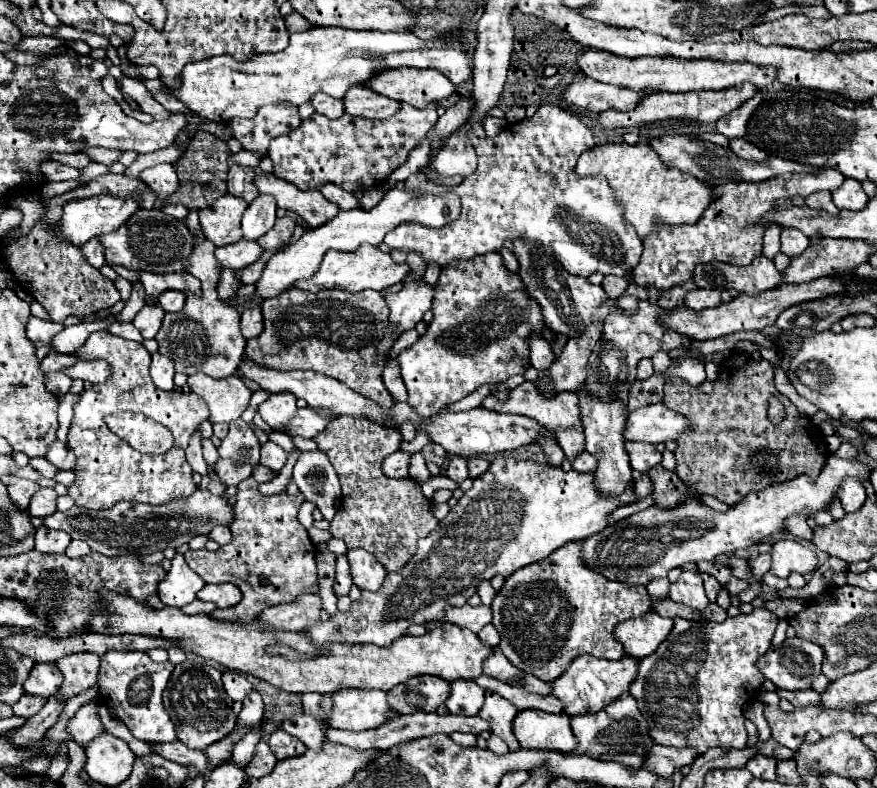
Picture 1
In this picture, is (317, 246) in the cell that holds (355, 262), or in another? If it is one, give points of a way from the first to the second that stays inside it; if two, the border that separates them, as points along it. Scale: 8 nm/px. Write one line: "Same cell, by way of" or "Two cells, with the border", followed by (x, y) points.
Two cells, with the border (298, 281), (314, 275), (318, 271), (319, 264), (322, 262), (324, 255), (329, 250), (353, 253), (358, 251), (363, 244), (374, 247), (378, 246)

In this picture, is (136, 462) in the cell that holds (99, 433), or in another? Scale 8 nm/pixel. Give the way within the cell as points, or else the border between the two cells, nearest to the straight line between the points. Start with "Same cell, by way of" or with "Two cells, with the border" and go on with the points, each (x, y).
Same cell, by way of (109, 445)

